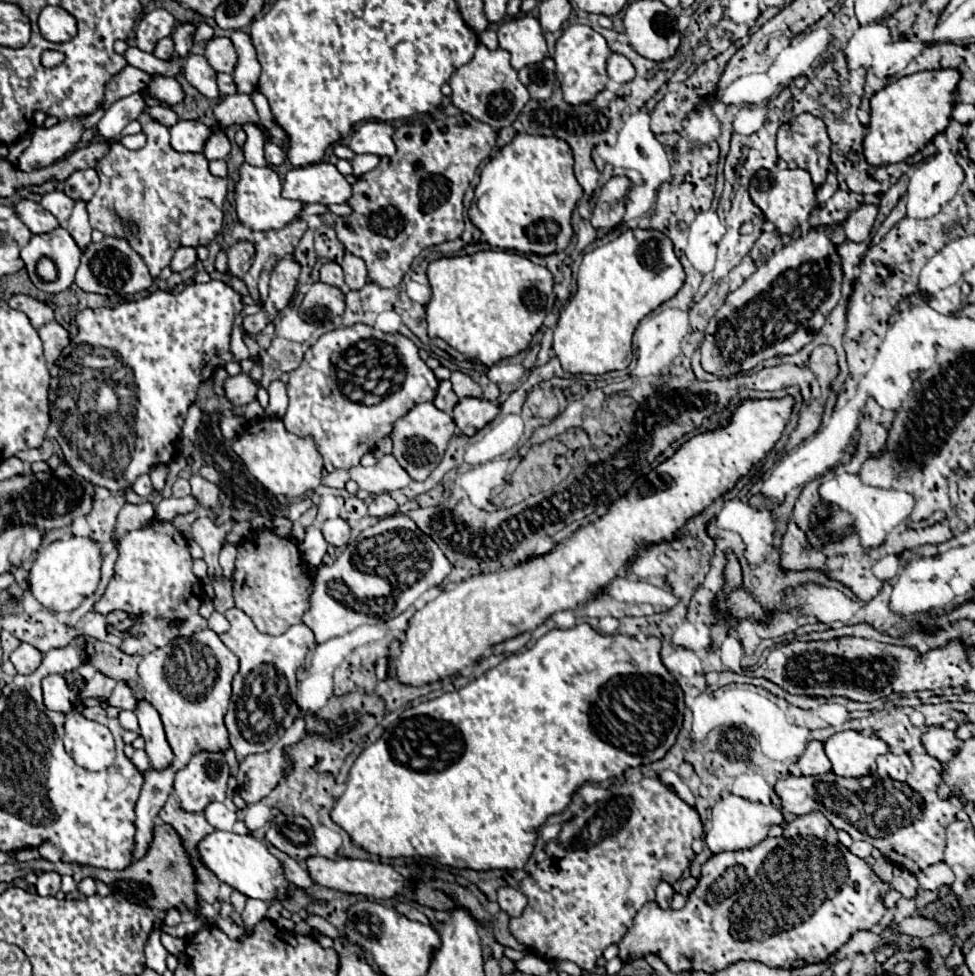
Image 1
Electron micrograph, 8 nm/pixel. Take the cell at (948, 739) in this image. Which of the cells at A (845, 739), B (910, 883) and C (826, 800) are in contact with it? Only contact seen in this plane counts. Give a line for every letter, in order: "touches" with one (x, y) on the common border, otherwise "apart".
A: apart
B: apart
C: touches (936, 759)

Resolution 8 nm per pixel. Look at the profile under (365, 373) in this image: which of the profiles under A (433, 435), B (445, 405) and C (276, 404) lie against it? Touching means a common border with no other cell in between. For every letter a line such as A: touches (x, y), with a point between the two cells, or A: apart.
A: touches (406, 413)
B: touches (436, 391)
C: touches (287, 400)

